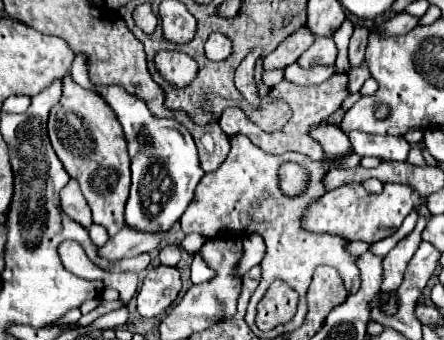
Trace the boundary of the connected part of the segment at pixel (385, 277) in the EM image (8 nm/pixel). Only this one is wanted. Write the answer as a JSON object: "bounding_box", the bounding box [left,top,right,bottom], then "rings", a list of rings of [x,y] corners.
{"bounding_box":[382,218,426,288],"rings":[[[418,218],[416,228],[406,238],[402,238],[384,256],[384,262],[382,262],[382,268],[384,268],[384,272],[382,272],[382,288],[398,288],[400,286],[400,280],[404,276],[404,270],[406,270],[406,264],[410,262],[410,258],[418,250],[418,244],[422,242],[420,232],[424,230],[424,226],[426,226],[426,218]]]}

